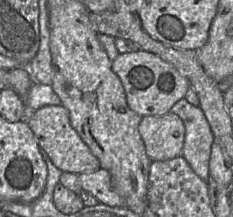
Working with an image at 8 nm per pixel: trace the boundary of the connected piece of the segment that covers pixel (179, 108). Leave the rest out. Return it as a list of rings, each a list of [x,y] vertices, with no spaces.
[[[185,98],[176,102],[170,112],[179,116],[185,126],[185,138],[182,149],[183,157],[191,166],[192,170],[207,183],[210,177],[209,159],[211,146],[214,143],[214,135],[205,114],[200,107],[190,104]]]

